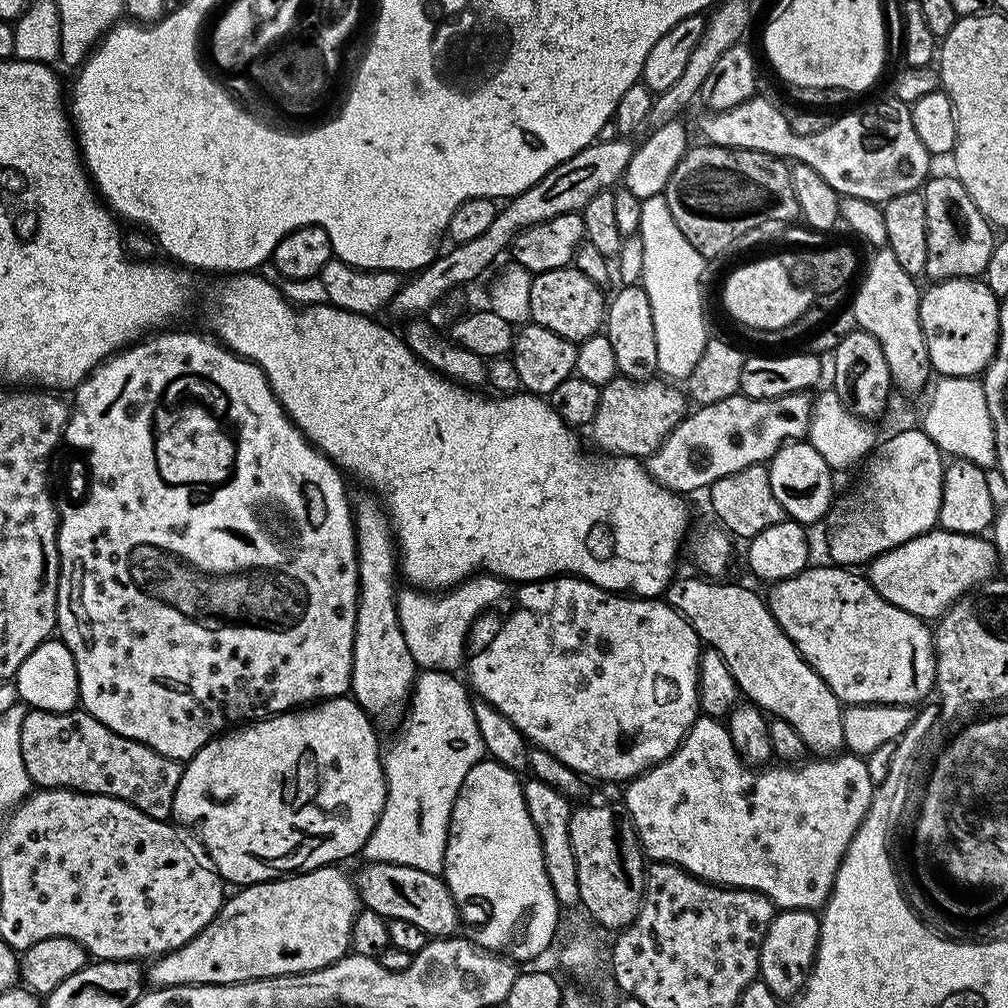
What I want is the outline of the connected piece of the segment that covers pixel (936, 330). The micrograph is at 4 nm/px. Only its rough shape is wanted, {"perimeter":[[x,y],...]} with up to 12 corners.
{"perimeter":[[983,279],[920,293],[931,371],[976,378],[994,358],[1000,300]]}

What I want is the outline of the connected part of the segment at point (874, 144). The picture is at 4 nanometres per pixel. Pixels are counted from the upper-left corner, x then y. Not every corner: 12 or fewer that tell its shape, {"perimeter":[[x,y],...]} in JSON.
{"perimeter":[[909,104],[837,115],[788,152],[839,197],[923,189],[933,157]]}

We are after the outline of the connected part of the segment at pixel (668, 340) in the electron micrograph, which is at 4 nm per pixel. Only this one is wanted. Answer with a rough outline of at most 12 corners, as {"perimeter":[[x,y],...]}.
{"perimeter":[[663,194],[641,201],[638,271],[658,372],[687,381],[710,339],[690,246]]}

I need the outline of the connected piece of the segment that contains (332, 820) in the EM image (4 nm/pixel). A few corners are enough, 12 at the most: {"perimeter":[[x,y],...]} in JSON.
{"perimeter":[[345,694],[183,765],[171,819],[232,886],[363,853],[382,743]]}

